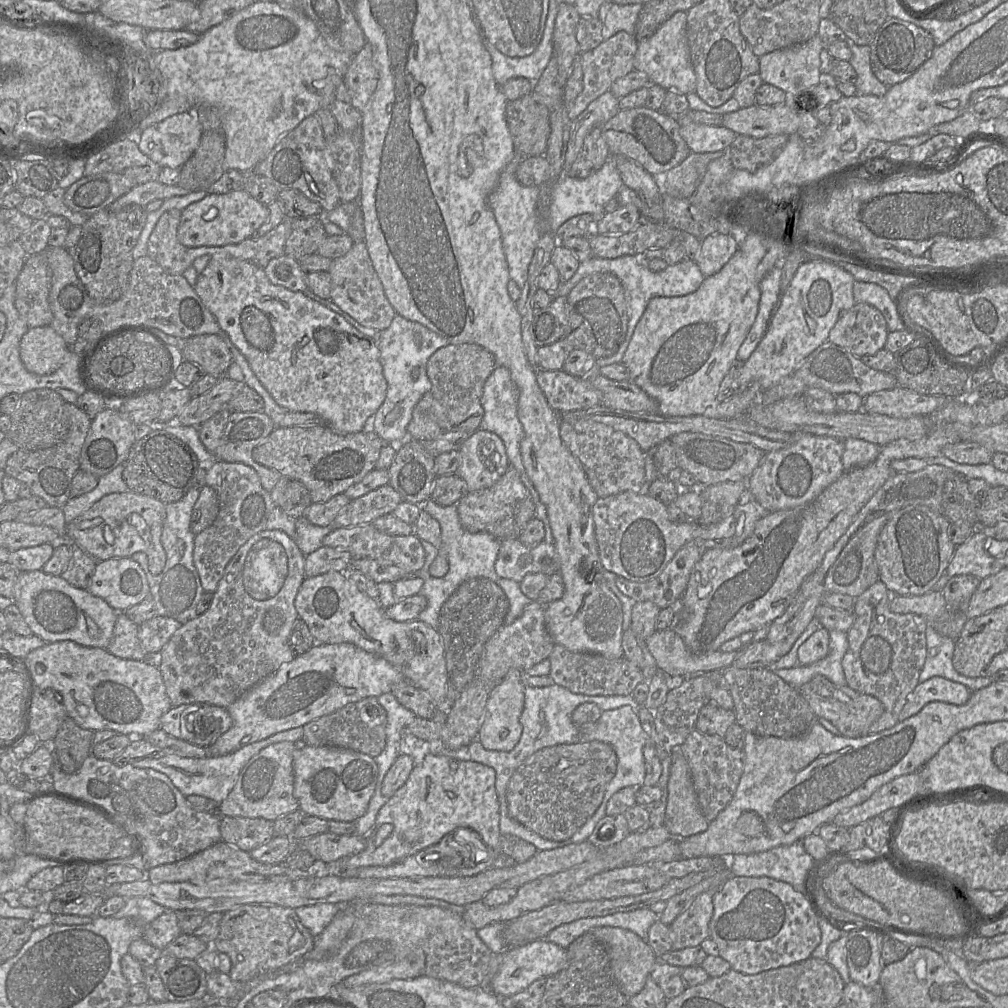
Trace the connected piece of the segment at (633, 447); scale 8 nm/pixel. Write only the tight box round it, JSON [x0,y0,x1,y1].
[560,420,646,498]

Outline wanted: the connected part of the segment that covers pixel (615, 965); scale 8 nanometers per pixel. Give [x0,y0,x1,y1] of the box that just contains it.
[591,926,657,998]

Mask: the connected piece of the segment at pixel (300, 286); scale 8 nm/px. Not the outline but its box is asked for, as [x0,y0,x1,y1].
[264,254,310,291]

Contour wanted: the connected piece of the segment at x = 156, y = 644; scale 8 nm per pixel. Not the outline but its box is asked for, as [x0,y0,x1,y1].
[138,616,181,656]

